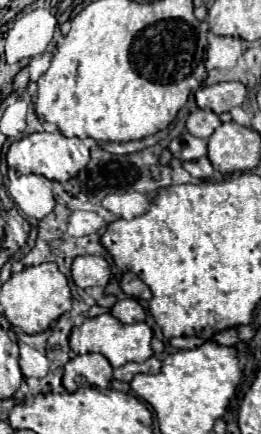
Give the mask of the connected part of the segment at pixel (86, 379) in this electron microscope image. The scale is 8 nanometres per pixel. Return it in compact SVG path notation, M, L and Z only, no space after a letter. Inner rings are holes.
M86 353L76 355L64 365L62 383L68 391L76 391L78 387L109 388L112 380L112 365L104 355Z

